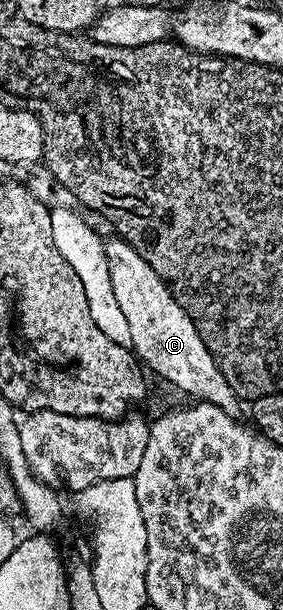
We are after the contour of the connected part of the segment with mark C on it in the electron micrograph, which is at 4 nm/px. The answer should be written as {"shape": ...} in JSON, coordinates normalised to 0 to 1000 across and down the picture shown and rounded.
{"shape":[[[385,392],[371,398],[367,415],[382,425],[403,489],[417,489],[417,505],[459,534],[459,569],[481,589],[527,611],[555,610],[587,628],[611,630],[636,643],[657,643],[678,649],[671,652],[753,662],[770,666],[770,672],[845,684],[855,667],[848,651],[813,639],[813,626],[799,626],[784,607],[770,607],[742,574],[728,574],[728,561],[714,561],[657,508],[643,508],[636,497],[608,487],[594,464],[442,393]]]}

